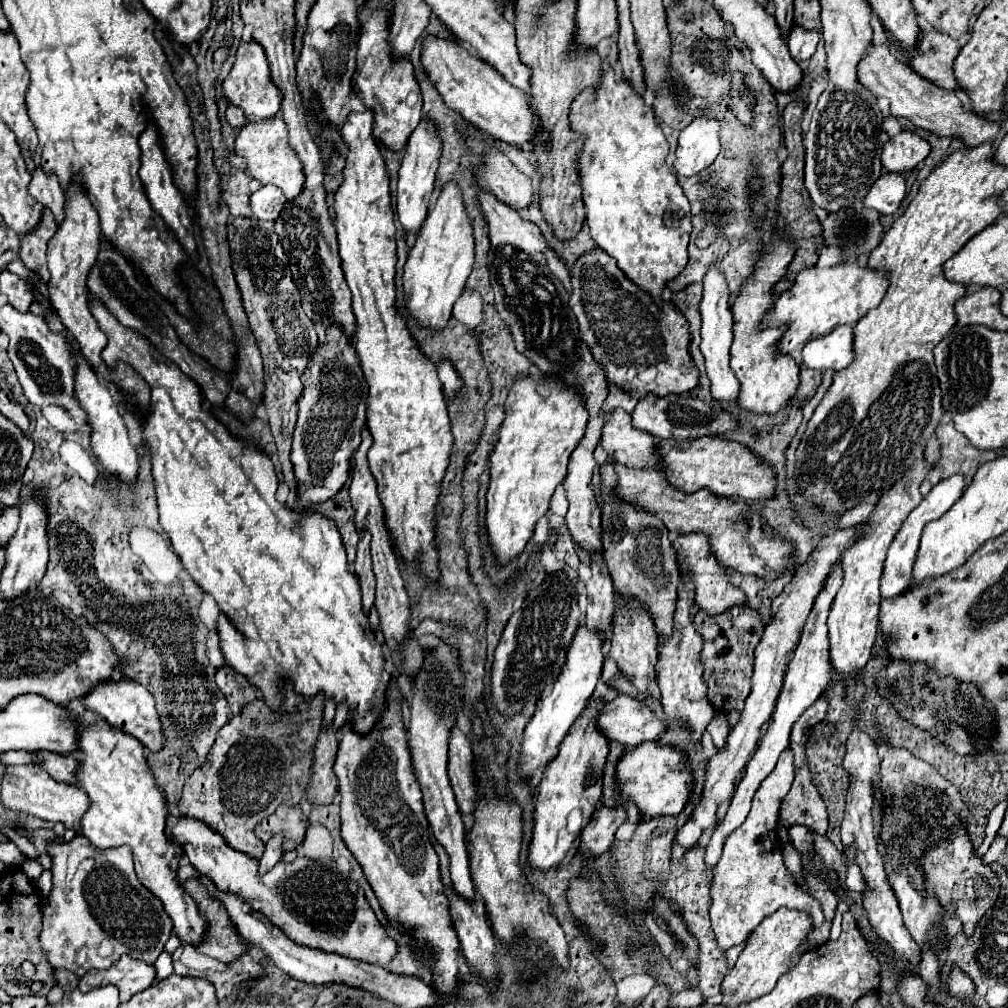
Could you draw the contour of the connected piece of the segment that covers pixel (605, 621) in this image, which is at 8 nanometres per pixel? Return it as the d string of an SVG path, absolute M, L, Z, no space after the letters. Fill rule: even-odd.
M591 554L591 578L585 584L587 590L587 628L599 630L607 636L613 620L613 596L615 588L611 582L611 574L607 572L605 560L601 554Z

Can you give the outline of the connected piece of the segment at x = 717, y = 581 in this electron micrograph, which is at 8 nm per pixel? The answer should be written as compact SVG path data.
M683 534L673 542L673 548L677 548L679 566L689 570L689 576L697 586L695 606L699 610L705 610L707 614L713 616L713 614L721 614L723 610L727 610L727 608L731 608L735 604L745 604L745 600L747 600L745 592L729 582L723 564L711 552L711 544L709 544L707 536L703 536L703 534Z

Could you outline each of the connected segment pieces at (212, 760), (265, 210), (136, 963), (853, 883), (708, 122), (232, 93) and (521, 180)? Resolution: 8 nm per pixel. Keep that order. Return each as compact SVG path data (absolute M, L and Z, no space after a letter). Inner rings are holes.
M287 686L285 698L287 712L271 712L263 700L255 700L233 716L219 730L205 764L187 778L179 800L181 816L203 820L233 850L253 858L261 858L265 850L265 842L255 836L253 828L271 816L277 806L297 806L311 784L321 718L309 714L309 706L291 686ZM281 726L283 732L271 732Z
M263 186L251 194L251 210L259 220L277 220L287 198L277 186Z
M121 956L119 964L109 970L91 970L87 976L79 978L79 990L89 992L91 988L113 984L121 992L121 1002L127 1002L133 994L147 990L157 982L155 968L151 964L145 964L143 960Z
M849 848L847 850L847 856L849 856L850 862L847 866L847 873L845 879L846 888L850 891L863 892L865 889L865 883L860 868L855 864L855 850Z
M707 116L697 118L681 130L673 168L681 176L695 176L715 162L719 150L719 122Z
M243 42L237 50L237 60L235 66L231 68L227 80L223 82L223 90L227 100L233 106L239 106L245 112L245 118L249 122L261 122L267 118L273 118L279 110L281 110L281 100L283 100L283 92L273 84L271 80L271 70L269 70L269 62L265 56L265 50L261 44L257 42Z
M491 148L485 154L485 166L481 168L487 176L487 190L503 204L515 208L517 212L529 208L533 202L531 180L521 174L505 154Z

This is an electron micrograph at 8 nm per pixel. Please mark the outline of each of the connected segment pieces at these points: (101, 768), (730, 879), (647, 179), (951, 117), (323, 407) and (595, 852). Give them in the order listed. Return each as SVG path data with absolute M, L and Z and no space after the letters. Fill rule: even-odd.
M85 712L79 722L79 752L85 756L81 770L77 774L79 788L83 788L91 800L91 808L81 820L83 836L95 848L117 848L131 846L137 878L153 892L155 898L163 902L173 928L183 946L195 946L203 940L207 932L207 922L199 914L197 902L187 894L177 880L179 862L183 858L183 848L167 838L167 802L163 790L157 786L155 778L147 766L145 752L141 754L139 740L115 732L103 718L93 712Z
M787 748L781 754L775 770L755 792L747 820L725 842L723 856L715 866L715 878L711 886L711 922L721 950L745 942L745 938L761 924L761 920L781 906L811 914L813 928L819 928L825 920L819 902L797 886L793 874L783 864L781 844L775 832L779 822L779 808L793 784L793 778L793 752Z
M609 68L599 84L599 90L585 90L573 102L571 128L579 134L585 134L579 170L583 174L583 200L593 242L615 258L617 266L637 288L651 294L655 302L661 302L663 288L683 272L689 260L687 244L693 226L689 200L681 190L677 176L667 166L665 158L669 154L669 144L663 130L655 122L653 108L645 106L643 98L635 96L625 80L617 82L615 72Z
M873 46L867 50L867 56L859 62L859 82L871 90L875 96L885 96L891 104L891 114L897 118L907 118L915 126L939 134L939 136L957 136L963 140L965 146L979 146L983 142L995 142L1001 128L995 122L985 118L977 118L973 112L965 112L955 92L943 92L943 88L935 88L929 80L923 80L917 72L909 66L895 60L889 46Z
M331 322L331 326L325 330L323 344L319 344L317 350L311 354L309 366L303 374L303 394L299 398L299 412L297 412L299 416L291 444L291 462L297 478L297 500L305 510L333 498L345 486L349 476L349 460L361 444L361 428L365 426L367 396L369 388L363 378L355 346L345 336L343 326L339 322Z
M599 804L595 814L591 816L591 822L581 832L581 844L589 850L589 854L585 854L585 858L593 858L593 856L599 856L605 850L609 850L617 828L625 820L627 820L625 808L621 808L621 806L609 808L605 804Z

